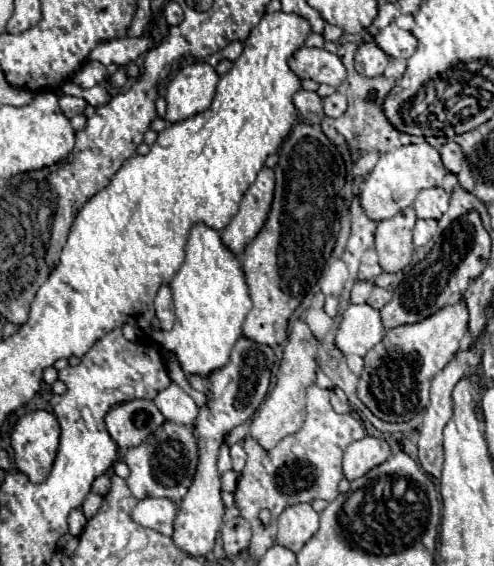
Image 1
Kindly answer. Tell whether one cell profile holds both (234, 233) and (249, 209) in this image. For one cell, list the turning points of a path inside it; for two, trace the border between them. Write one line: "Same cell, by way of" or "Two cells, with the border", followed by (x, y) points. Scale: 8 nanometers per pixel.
Same cell, by way of (234, 230)

